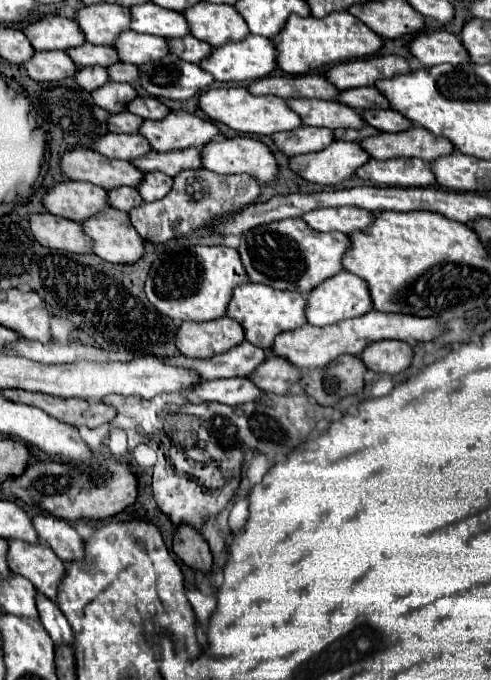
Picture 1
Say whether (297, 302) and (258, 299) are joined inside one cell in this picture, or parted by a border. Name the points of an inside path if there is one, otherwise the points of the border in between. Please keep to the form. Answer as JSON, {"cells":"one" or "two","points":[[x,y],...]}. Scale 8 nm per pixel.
{"cells":"one","points":[[292,310]]}

